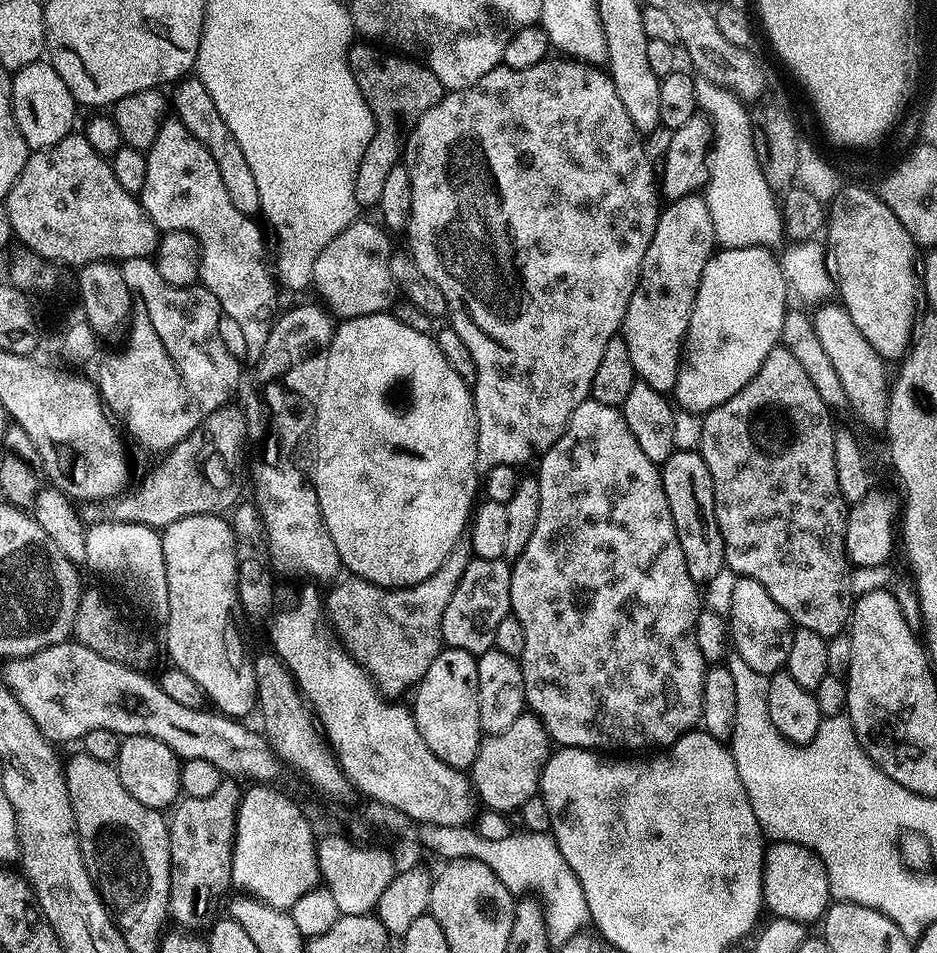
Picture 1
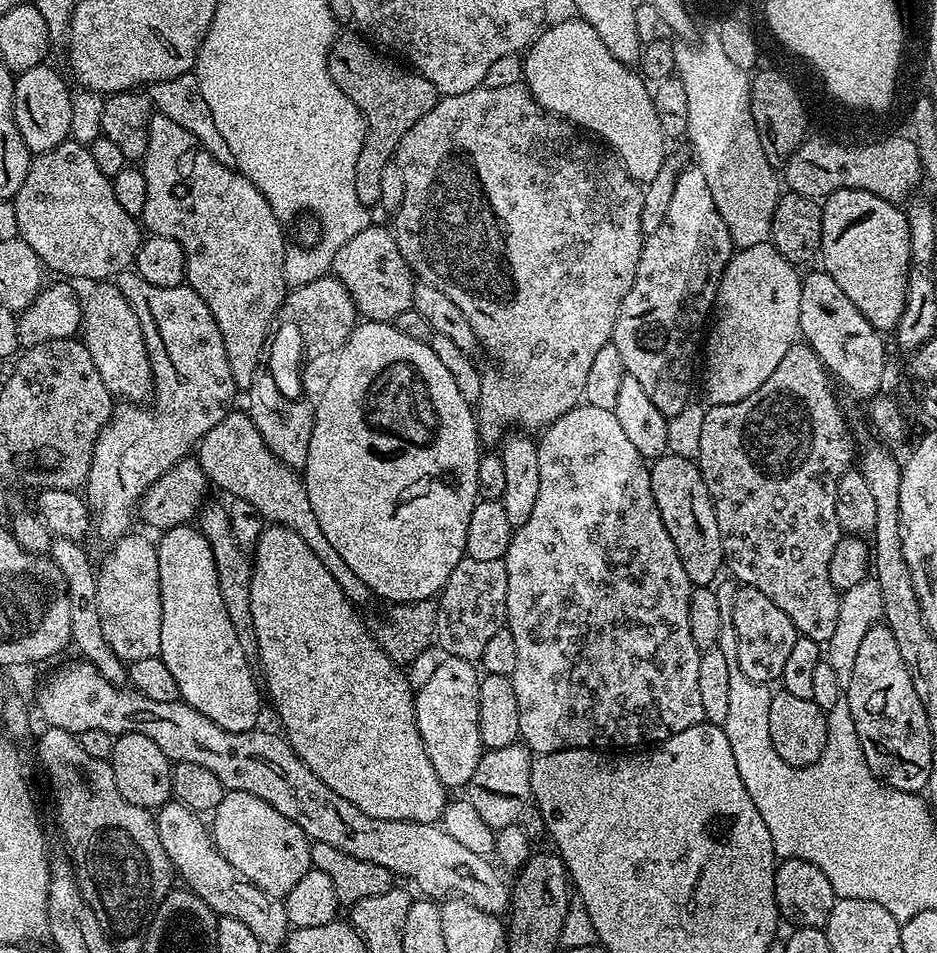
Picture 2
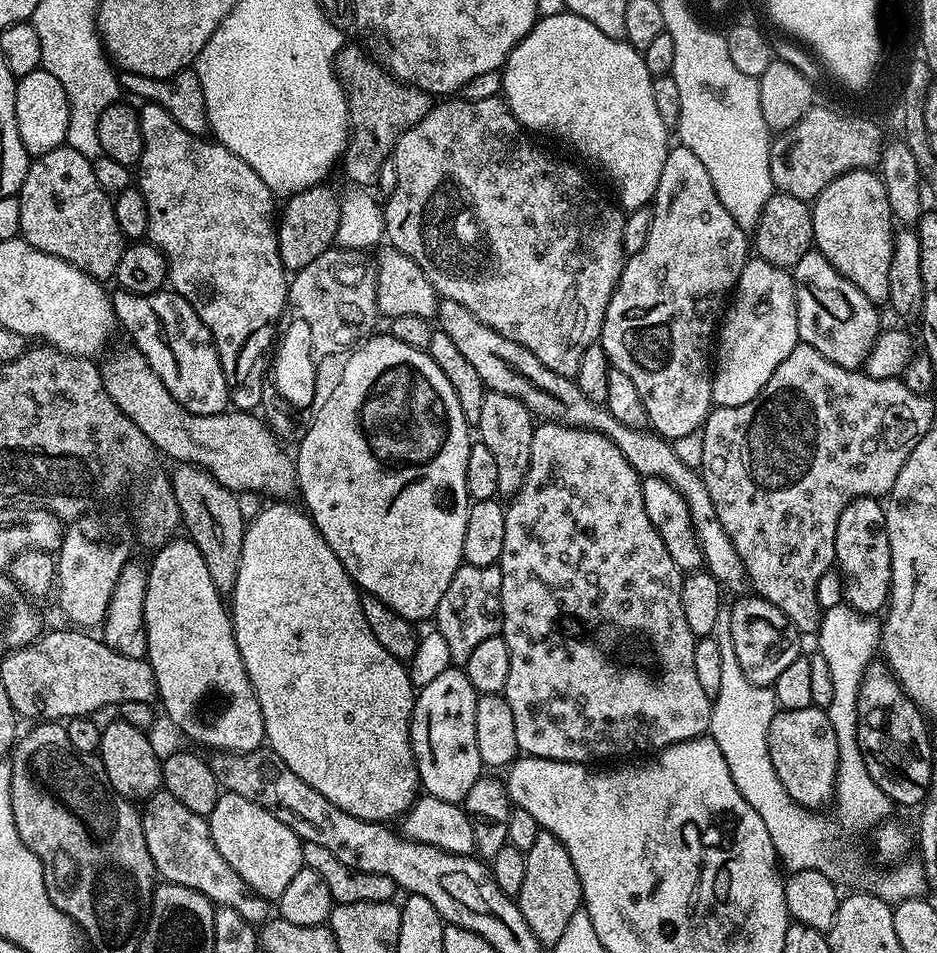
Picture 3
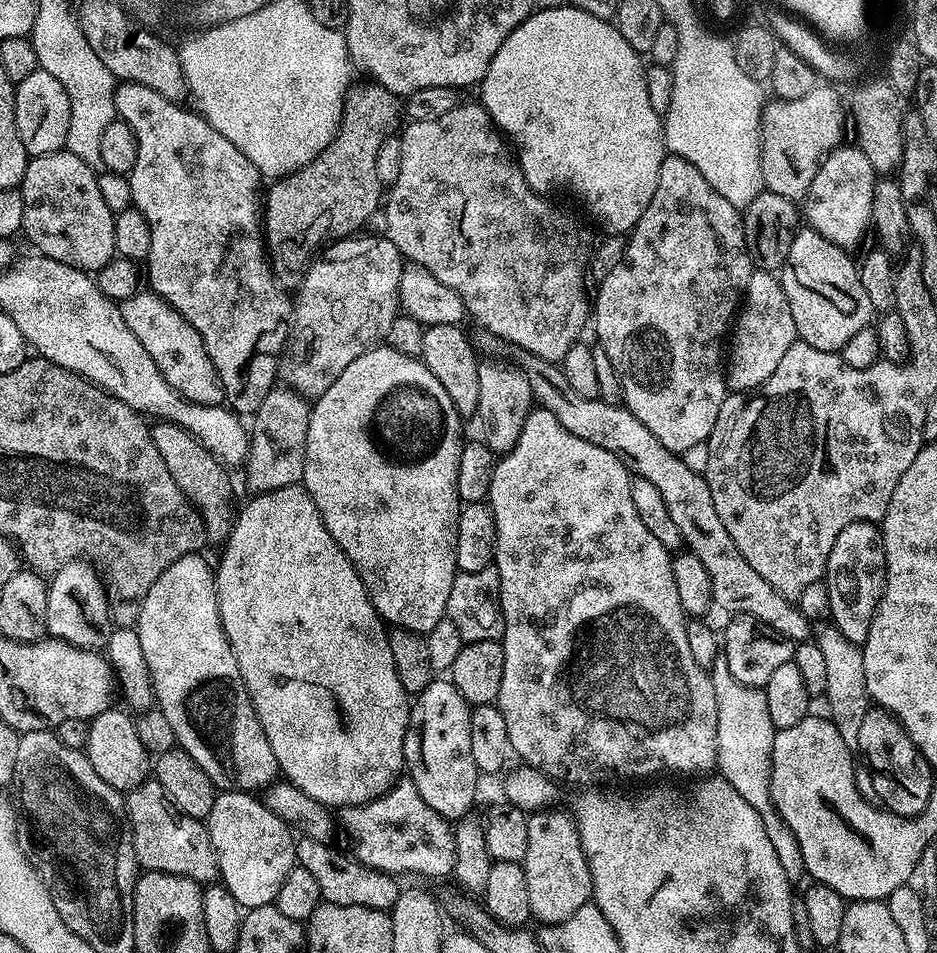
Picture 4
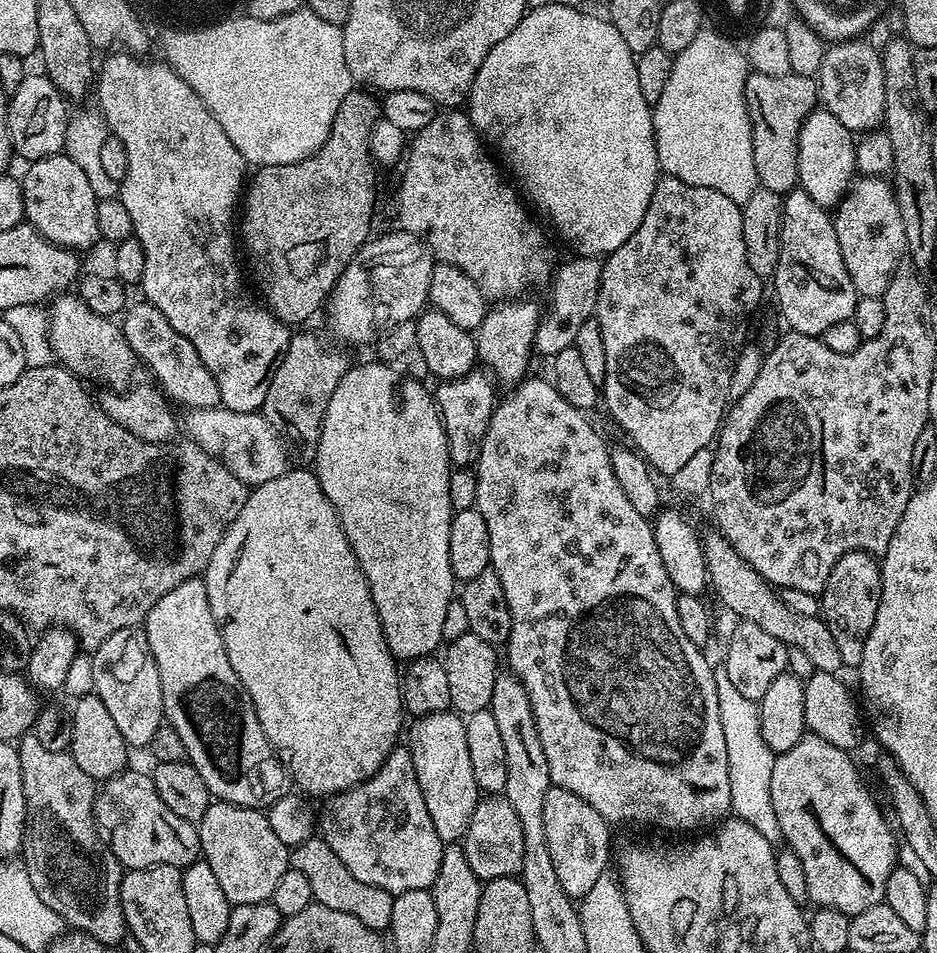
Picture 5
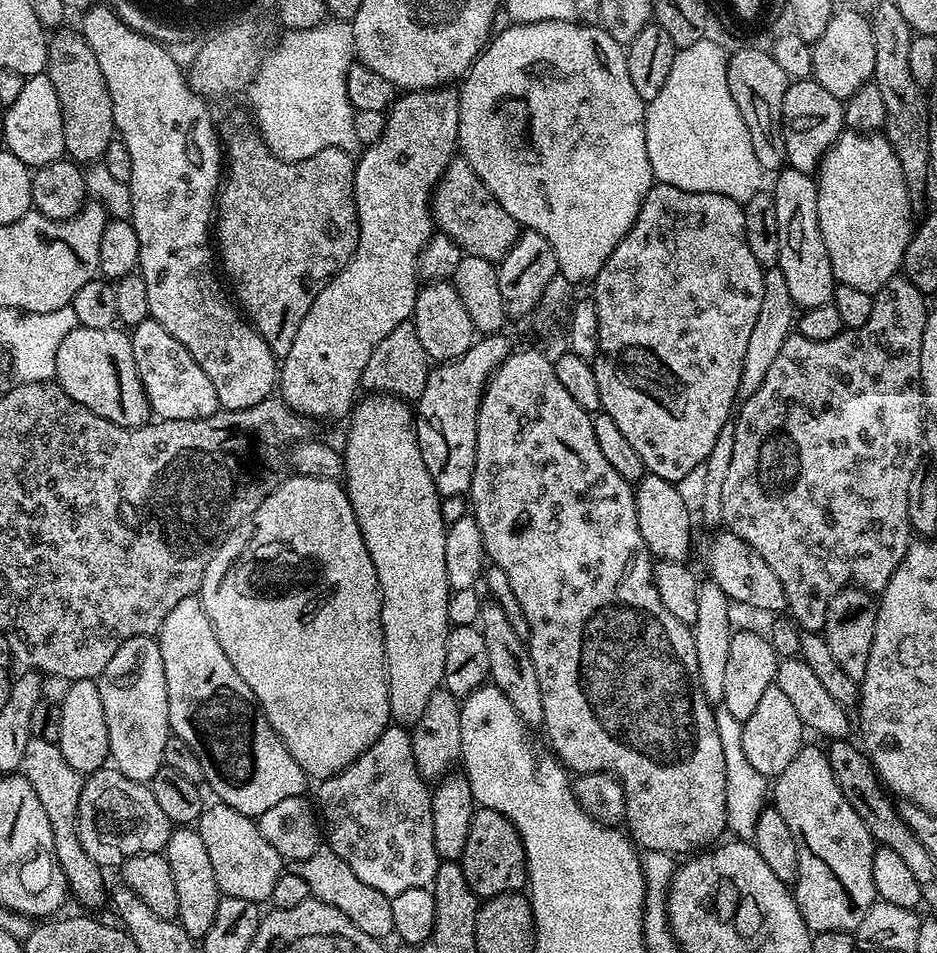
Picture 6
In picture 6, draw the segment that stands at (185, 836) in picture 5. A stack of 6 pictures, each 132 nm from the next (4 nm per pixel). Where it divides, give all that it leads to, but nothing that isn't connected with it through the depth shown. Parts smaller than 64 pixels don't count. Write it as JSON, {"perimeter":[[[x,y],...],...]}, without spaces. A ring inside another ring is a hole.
{"perimeter":[[[114,766],[99,768],[85,779],[82,798],[78,802],[76,811],[76,833],[82,842],[82,850],[86,850],[86,854],[90,854],[90,858],[100,865],[101,869],[119,869],[125,860],[143,852],[163,853],[167,849],[173,831],[174,825],[158,807],[158,802],[154,799],[152,789],[147,783],[126,778],[126,774],[122,774]]]}

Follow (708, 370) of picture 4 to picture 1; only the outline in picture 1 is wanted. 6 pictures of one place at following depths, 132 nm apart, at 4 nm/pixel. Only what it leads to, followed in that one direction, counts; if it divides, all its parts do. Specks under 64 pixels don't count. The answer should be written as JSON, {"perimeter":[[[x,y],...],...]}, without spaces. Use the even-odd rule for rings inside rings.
{"perimeter":[[[703,195],[683,196],[661,211],[646,258],[642,258],[638,286],[630,298],[630,306],[626,306],[622,329],[637,377],[654,386],[654,390],[668,394],[676,387],[694,298],[702,270],[716,247],[714,222],[710,222],[710,210]]]}

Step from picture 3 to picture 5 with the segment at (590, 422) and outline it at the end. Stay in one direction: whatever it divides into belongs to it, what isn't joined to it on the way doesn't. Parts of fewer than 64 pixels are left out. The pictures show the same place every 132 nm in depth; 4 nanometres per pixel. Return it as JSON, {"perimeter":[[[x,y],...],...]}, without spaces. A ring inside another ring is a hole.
{"perimeter":[[[712,530],[709,536],[703,537],[703,541],[711,589],[714,592],[716,590],[721,602],[736,615],[736,618],[754,622],[754,626],[774,634],[774,638],[778,638],[789,648],[803,650],[809,656],[810,662],[814,662],[818,672],[836,674],[841,671],[842,665],[838,646],[834,643],[834,634],[830,634],[820,616],[807,616],[790,610],[790,606],[786,606],[786,602],[780,600],[779,591],[764,580],[762,574],[758,574],[758,570],[754,570],[750,562],[746,562],[746,558],[742,558],[742,554],[738,554],[738,550],[734,550],[734,546],[730,546],[730,542],[725,540],[719,531]]]}

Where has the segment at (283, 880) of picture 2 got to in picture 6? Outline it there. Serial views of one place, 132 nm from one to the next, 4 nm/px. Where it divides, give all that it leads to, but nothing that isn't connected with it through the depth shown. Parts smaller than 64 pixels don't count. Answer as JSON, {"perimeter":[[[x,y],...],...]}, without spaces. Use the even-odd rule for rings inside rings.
{"perimeter":[[[212,802],[205,807],[199,818],[198,831],[206,851],[210,854],[210,866],[214,866],[214,878],[223,895],[250,899],[253,902],[271,901],[274,882],[278,882],[282,871],[282,865],[280,865],[282,857],[278,850],[262,836],[262,830],[253,817],[234,810],[228,804]]]}

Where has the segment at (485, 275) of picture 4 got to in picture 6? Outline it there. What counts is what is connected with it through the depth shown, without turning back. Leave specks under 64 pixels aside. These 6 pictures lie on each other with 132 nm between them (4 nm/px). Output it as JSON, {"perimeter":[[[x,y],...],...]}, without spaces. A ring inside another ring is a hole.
{"perimeter":[[[453,158],[431,195],[431,217],[435,227],[460,247],[461,253],[499,262],[512,249],[521,227],[486,190],[463,158]]]}

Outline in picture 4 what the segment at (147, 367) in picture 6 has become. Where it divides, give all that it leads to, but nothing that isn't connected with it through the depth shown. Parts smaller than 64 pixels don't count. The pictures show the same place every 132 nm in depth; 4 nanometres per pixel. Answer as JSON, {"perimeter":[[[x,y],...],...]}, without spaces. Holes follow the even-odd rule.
{"perimeter":[[[141,290],[130,298],[119,301],[122,318],[126,318],[126,326],[134,330],[134,338],[146,346],[146,354],[154,358],[162,378],[179,396],[185,396],[190,402],[202,406],[223,405],[224,387],[218,378],[218,370],[214,370],[214,362],[206,354],[206,346],[202,342],[202,334],[167,304],[164,299],[151,290]]]}

